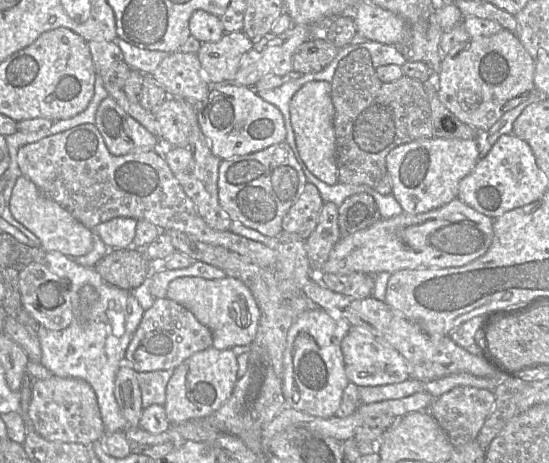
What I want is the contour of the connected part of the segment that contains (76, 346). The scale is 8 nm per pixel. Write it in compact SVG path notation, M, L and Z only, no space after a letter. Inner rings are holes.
M46 252L46 265L61 279L68 280L68 287L65 289L69 292L74 319L68 327L59 331L39 328L37 337L42 350L40 364L56 376L81 379L90 384L97 397L105 435L125 431L128 422L114 395L115 377L121 365L125 363L128 345L145 310L131 291L107 284L95 267L77 264L71 257L59 252ZM85 284L92 285L99 298L89 311L89 321L81 322L77 318L78 292Z

